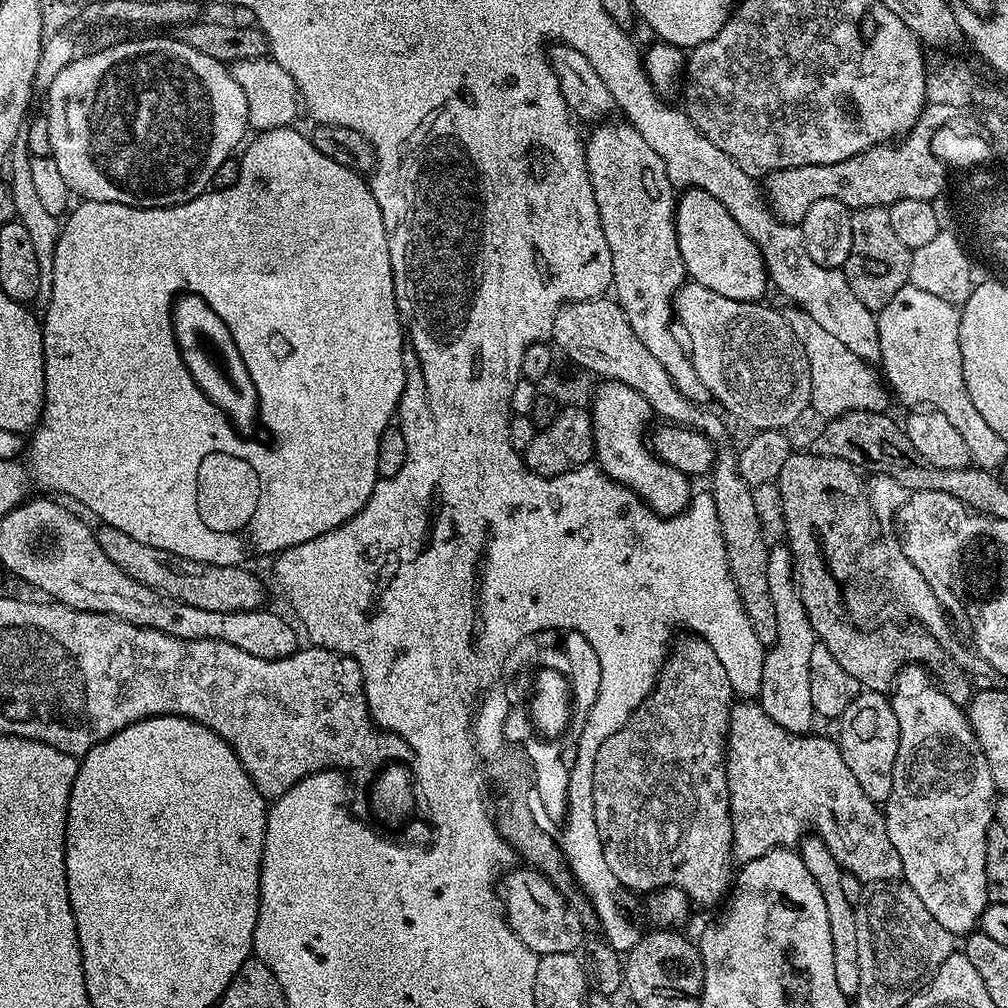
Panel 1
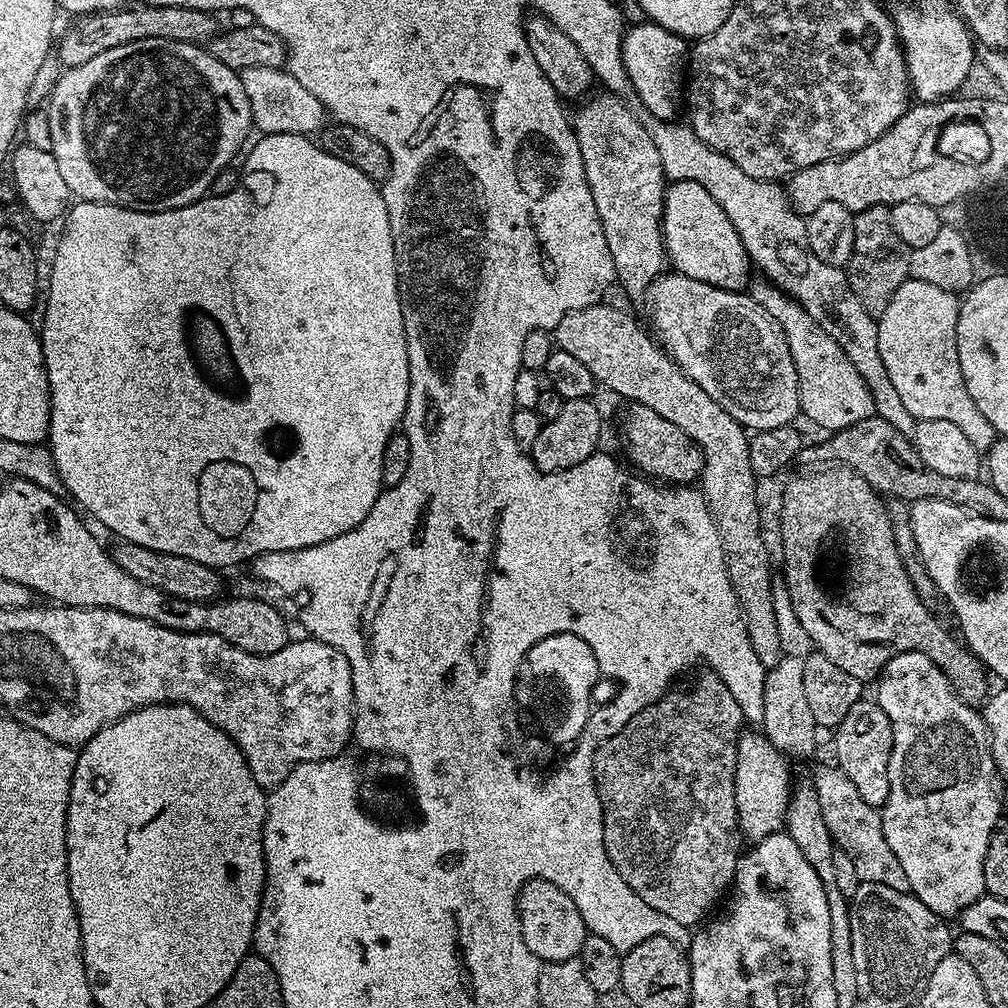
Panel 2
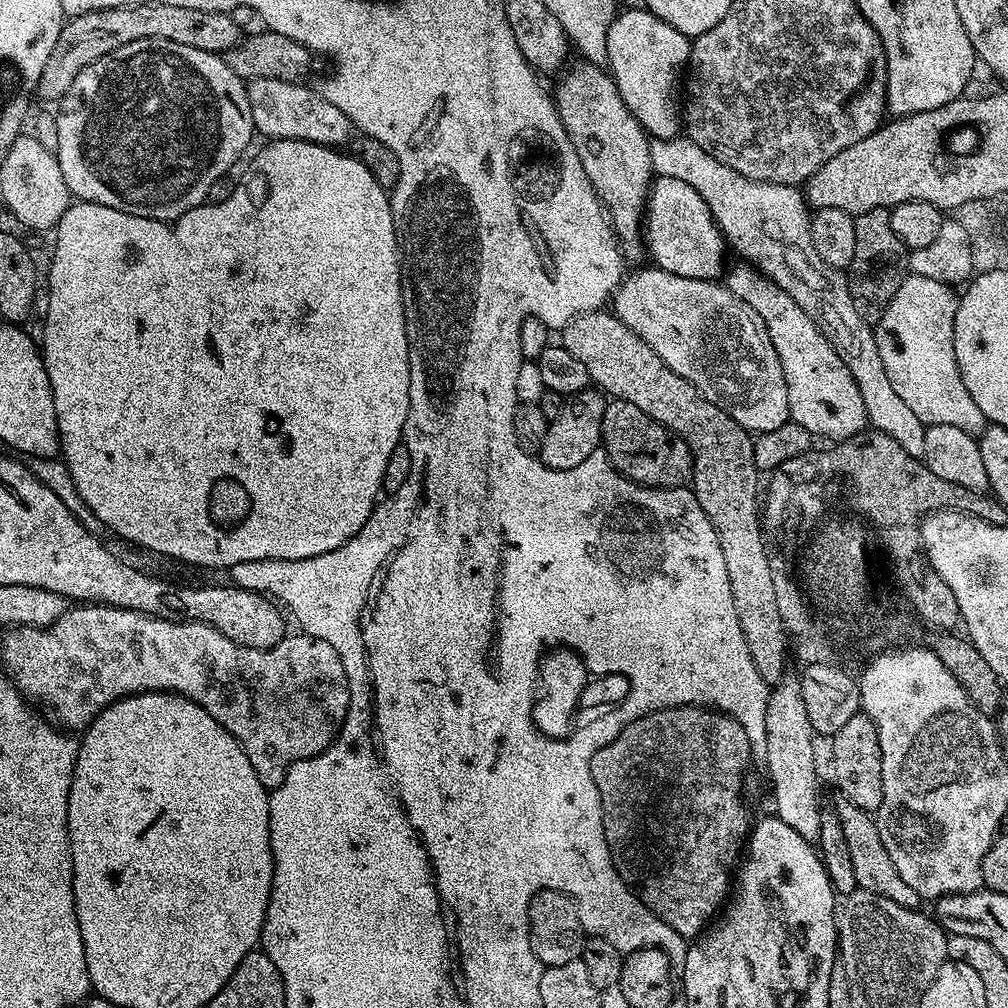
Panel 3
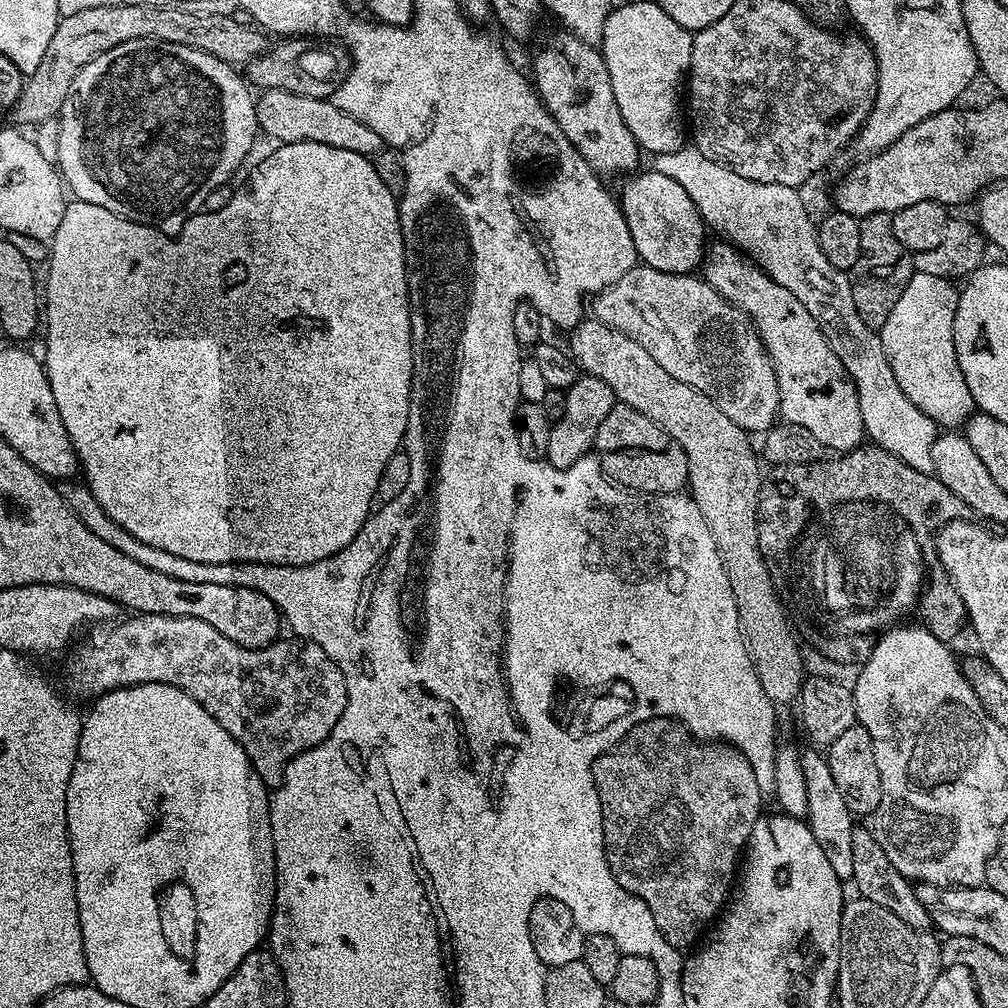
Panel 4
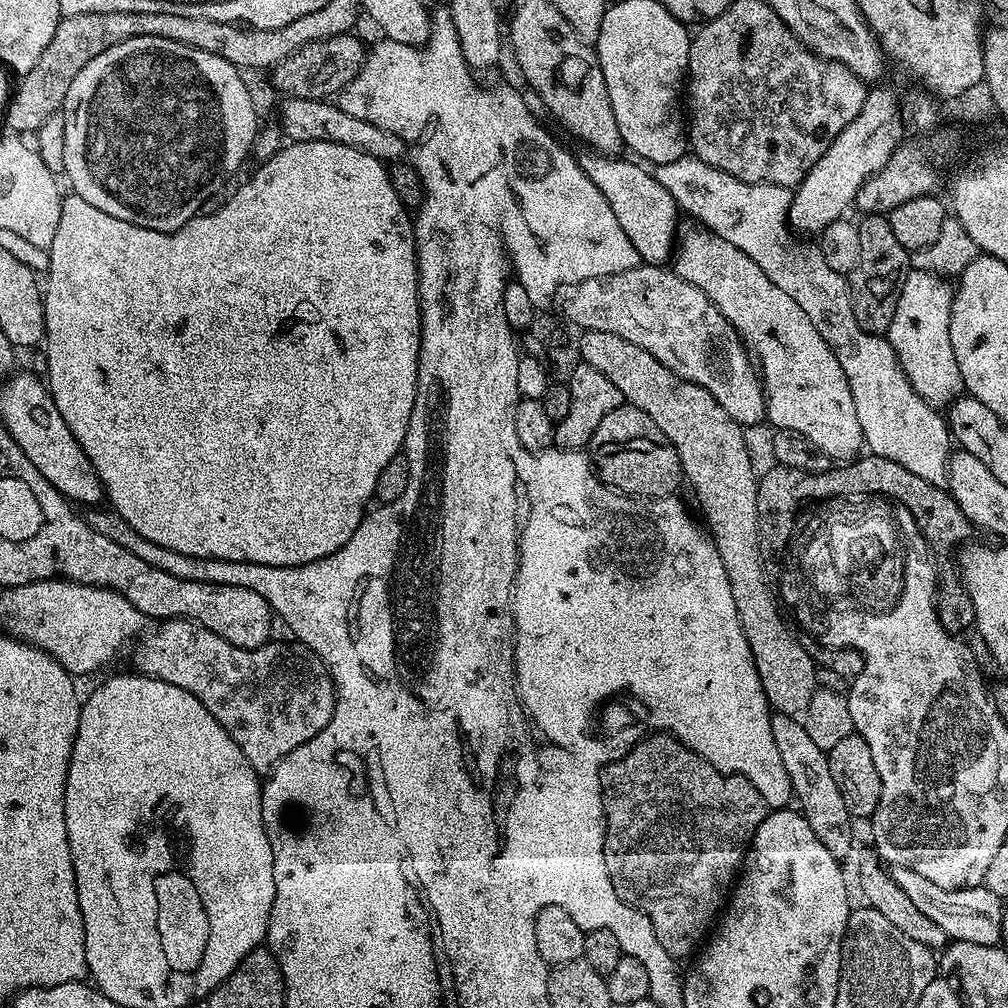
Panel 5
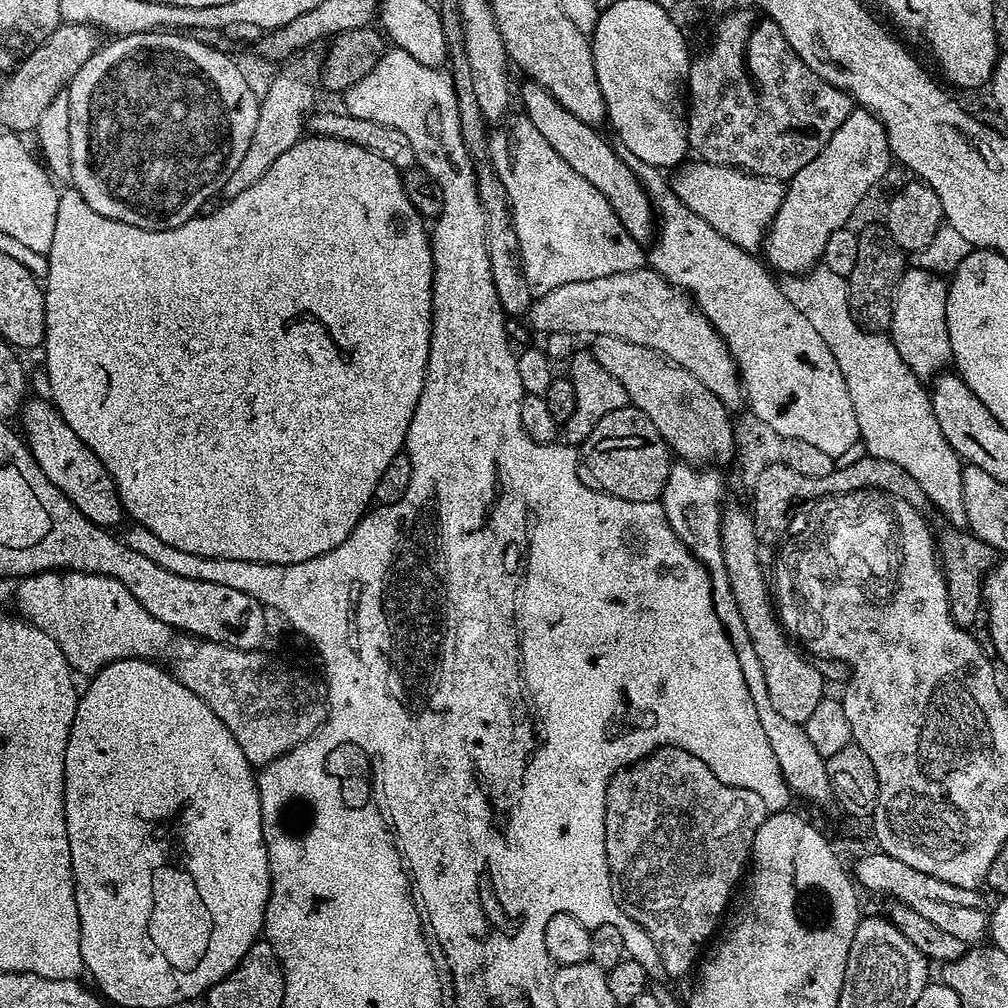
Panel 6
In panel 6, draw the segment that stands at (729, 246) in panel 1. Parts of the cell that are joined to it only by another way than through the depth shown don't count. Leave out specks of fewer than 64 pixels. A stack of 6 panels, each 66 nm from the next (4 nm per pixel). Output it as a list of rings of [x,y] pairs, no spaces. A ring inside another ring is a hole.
[[[524,82],[521,88],[518,88],[518,100],[524,103],[522,108],[523,115],[527,116],[530,122],[534,122],[534,127],[546,142],[598,194],[607,204],[607,207],[620,220],[620,227],[626,230],[626,234],[633,242],[648,242],[654,236],[654,209],[652,201],[648,199],[648,193],[644,191],[636,175],[626,166],[626,162],[620,160],[620,152],[612,149],[602,137],[599,136],[597,129],[591,124],[582,122],[570,114],[559,102],[554,99],[541,84]]]

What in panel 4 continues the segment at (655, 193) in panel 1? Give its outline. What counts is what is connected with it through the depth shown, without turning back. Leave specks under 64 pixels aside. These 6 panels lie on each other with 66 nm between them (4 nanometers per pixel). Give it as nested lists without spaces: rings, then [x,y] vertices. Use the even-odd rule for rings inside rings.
[[[567,30],[559,31],[545,38],[532,60],[530,76],[540,101],[591,171],[593,168],[600,176],[621,177],[635,173],[641,167],[642,149],[622,122],[601,49]]]

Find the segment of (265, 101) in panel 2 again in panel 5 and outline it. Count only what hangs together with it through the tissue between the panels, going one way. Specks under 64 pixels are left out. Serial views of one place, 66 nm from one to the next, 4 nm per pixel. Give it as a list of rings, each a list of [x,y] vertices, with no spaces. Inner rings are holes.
[[[295,98],[285,101],[284,113],[281,114],[279,123],[282,125],[283,135],[289,141],[338,142],[342,146],[362,150],[370,154],[370,158],[385,162],[400,162],[405,159],[406,145],[402,138],[398,138],[398,134],[382,130],[382,126],[374,126],[374,122],[362,122],[362,118],[354,118],[354,114],[346,114],[346,110],[342,110],[339,103]]]

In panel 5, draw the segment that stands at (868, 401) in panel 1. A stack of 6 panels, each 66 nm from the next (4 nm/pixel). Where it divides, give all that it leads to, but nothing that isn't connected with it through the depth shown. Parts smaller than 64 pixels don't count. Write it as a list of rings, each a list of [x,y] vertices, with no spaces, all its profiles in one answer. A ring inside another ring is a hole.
[[[695,227],[685,236],[683,233],[675,245],[674,270],[686,282],[698,286],[698,290],[702,290],[706,298],[710,298],[710,302],[718,306],[720,313],[732,323],[741,340],[758,357],[767,423],[772,423],[773,429],[794,430],[810,438],[810,442],[814,442],[814,446],[818,446],[818,450],[822,450],[822,454],[829,456],[833,462],[851,461],[865,447],[864,435],[862,426],[858,426],[858,414],[854,411],[854,394],[850,394],[850,382],[842,366],[838,366],[834,350],[828,345],[826,338],[818,334],[818,326],[814,326],[814,322],[806,318],[802,306],[798,306],[798,302],[794,302],[790,294],[778,290],[778,286],[774,286],[774,282],[770,282],[770,278],[766,278],[766,274],[758,270],[758,262],[754,262],[754,258],[742,254],[738,246],[726,242],[726,238],[718,238],[718,234],[708,228]]]

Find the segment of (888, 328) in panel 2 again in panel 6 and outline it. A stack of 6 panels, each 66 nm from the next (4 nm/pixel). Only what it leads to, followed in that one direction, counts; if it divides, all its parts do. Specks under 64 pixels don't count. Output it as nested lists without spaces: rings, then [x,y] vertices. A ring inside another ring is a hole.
[[[908,266],[905,267],[902,278],[898,282],[896,296],[892,299],[892,327],[890,329],[892,345],[896,347],[898,354],[902,354],[902,362],[906,362],[906,366],[910,366],[916,379],[921,382],[931,381],[941,375],[942,370],[949,367],[952,359],[950,334],[946,330],[947,297],[948,286],[943,275]]]

